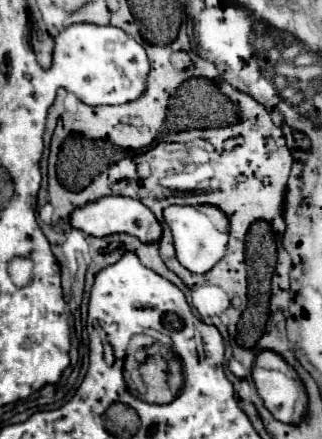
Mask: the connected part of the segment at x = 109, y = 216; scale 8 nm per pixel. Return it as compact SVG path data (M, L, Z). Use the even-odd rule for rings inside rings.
M119 195L101 197L97 201L89 201L87 205L75 209L71 214L70 224L73 228L85 231L93 237L105 237L105 235L113 235L113 233L129 233L129 235L135 235L143 243L156 242L162 235L161 224L141 201L131 199L131 197L119 197Z

